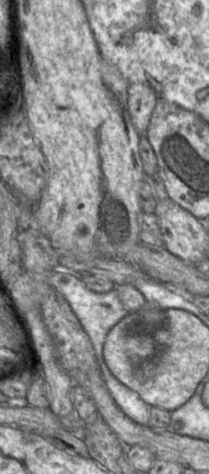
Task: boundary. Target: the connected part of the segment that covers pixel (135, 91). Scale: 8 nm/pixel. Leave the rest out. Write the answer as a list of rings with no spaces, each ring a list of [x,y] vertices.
[[[131,83],[128,86],[128,112],[137,133],[146,136],[151,114],[156,106],[156,93],[147,85]]]

